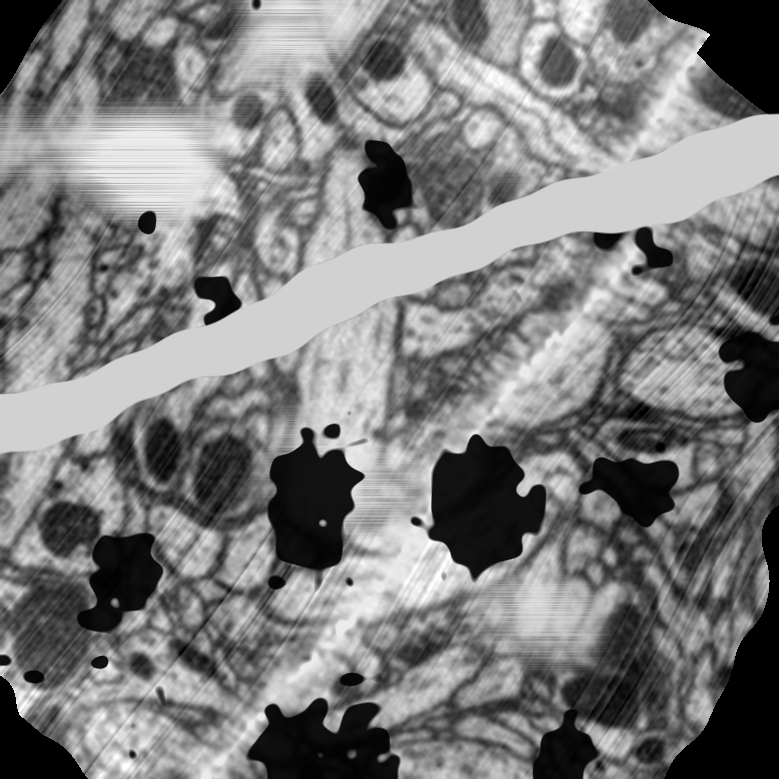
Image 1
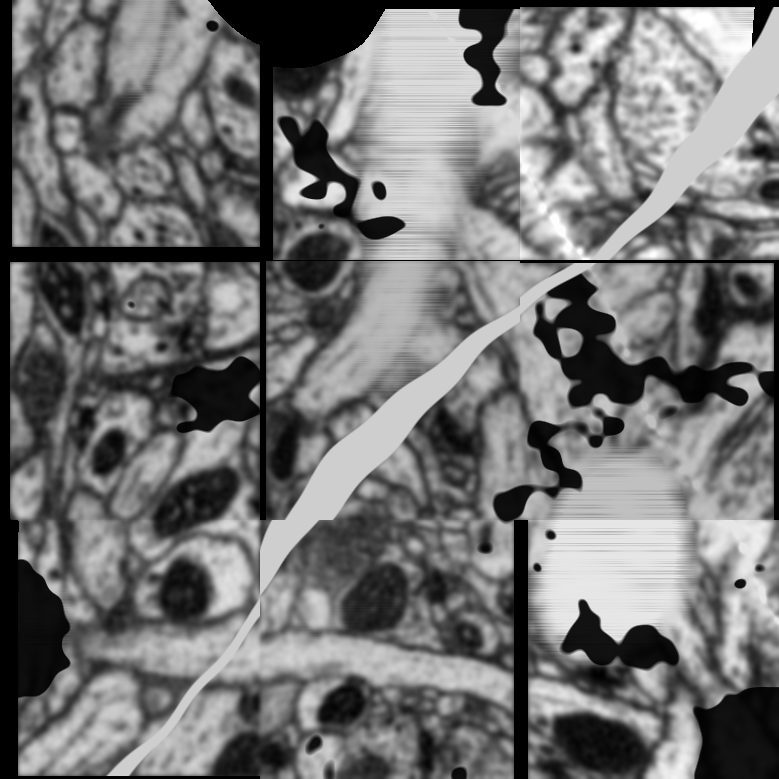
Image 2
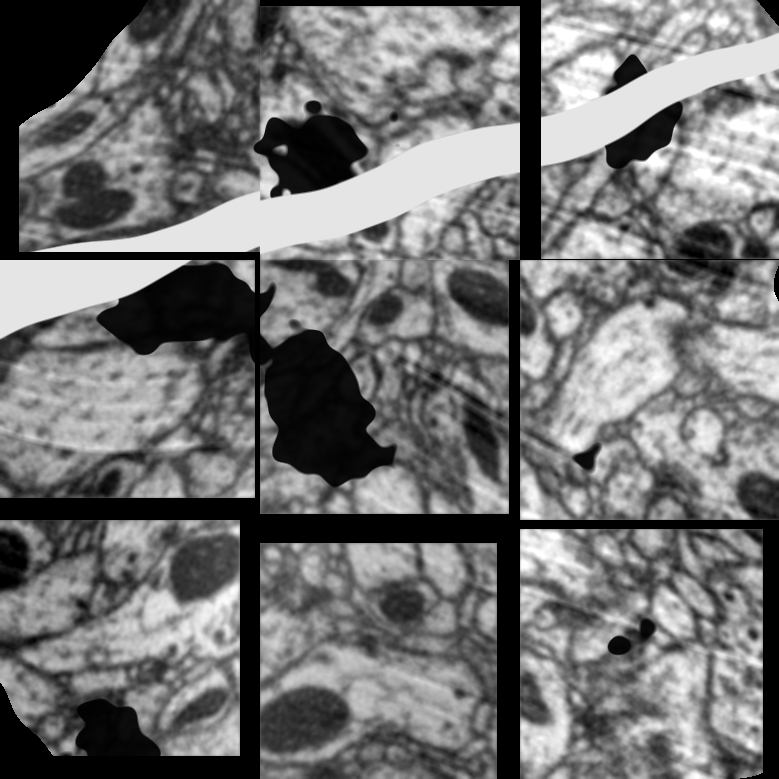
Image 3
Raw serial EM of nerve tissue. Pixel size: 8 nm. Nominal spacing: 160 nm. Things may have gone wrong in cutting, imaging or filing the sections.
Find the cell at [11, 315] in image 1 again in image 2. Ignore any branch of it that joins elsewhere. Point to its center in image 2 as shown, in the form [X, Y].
[69, 128]

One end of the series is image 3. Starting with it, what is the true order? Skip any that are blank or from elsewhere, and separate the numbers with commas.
3, 2, 1

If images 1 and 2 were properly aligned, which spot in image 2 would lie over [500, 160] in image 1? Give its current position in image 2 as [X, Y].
[349, 614]

